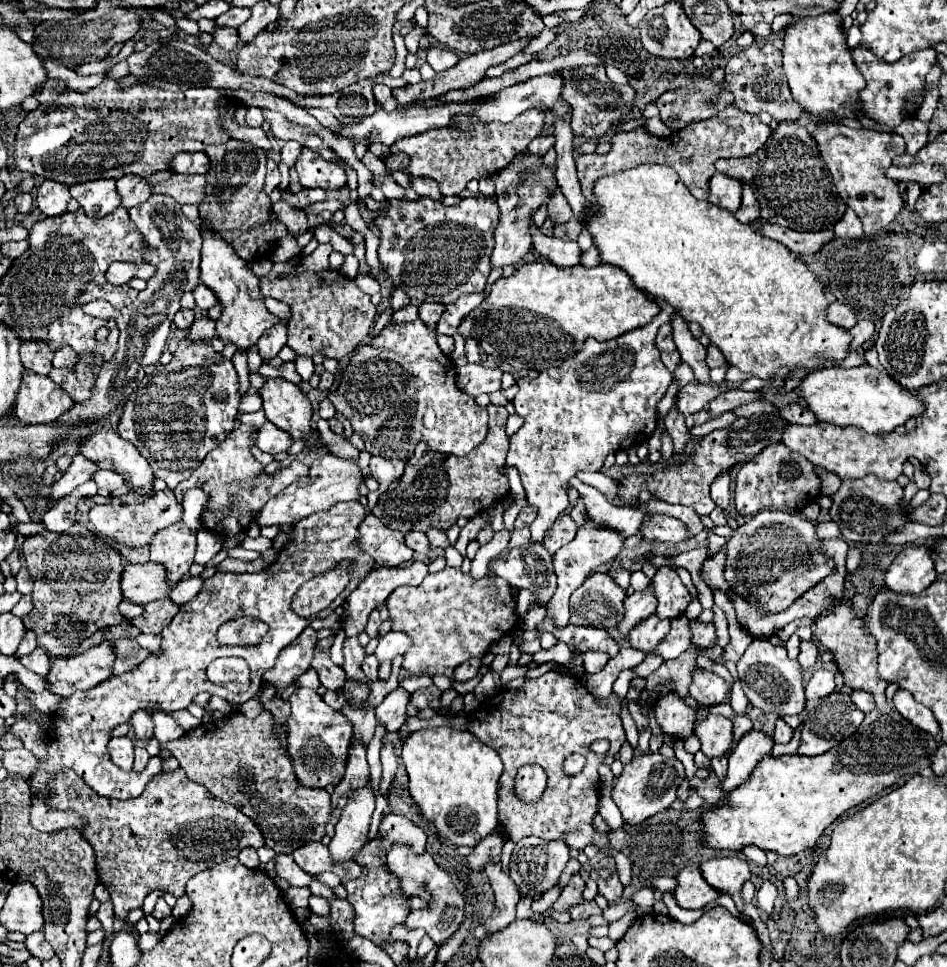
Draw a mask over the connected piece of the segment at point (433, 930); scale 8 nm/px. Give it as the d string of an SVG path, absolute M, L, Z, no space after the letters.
M394 845L388 851L388 867L392 869L392 873L396 873L396 877L400 877L402 881L402 889L412 895L412 897L420 897L428 903L428 907L424 911L411 912L405 922L408 929L417 929L422 927L426 931L426 935L440 947L444 945L460 927L460 923L466 917L466 901L464 897L458 893L458 889L454 887L450 875L446 871L442 871L434 859L424 853L420 857L416 857L412 853L412 849L408 849L406 845Z

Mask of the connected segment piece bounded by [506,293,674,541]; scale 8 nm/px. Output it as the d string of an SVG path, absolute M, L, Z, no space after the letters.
M650 293L648 297L660 305L660 313L648 325L632 329L612 341L600 343L596 339L588 339L584 341L582 349L560 367L548 367L536 379L518 377L518 393L512 403L516 407L516 413L524 417L524 425L510 437L506 465L518 469L526 499L538 509L538 517L530 525L530 541L542 541L546 529L552 525L552 521L556 521L558 513L568 507L570 501L564 487L578 471L600 471L608 453L646 443L656 429L656 403L666 395L666 389L672 383L672 373L660 361L660 351L654 345L654 339L658 327L670 321L674 307L652 297Z

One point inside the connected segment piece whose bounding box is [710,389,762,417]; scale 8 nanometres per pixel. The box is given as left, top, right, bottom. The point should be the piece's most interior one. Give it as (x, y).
(725, 401)

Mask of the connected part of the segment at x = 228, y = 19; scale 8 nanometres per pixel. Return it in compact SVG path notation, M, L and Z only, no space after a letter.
M232 7L228 13L224 13L216 19L216 25L220 25L220 27L240 27L248 19L250 19L250 9Z

